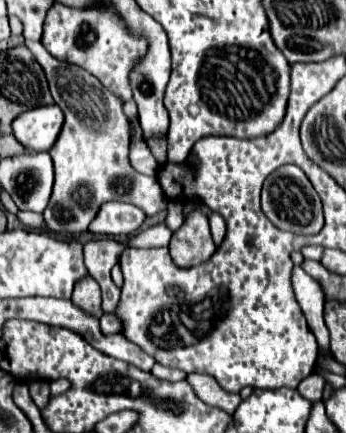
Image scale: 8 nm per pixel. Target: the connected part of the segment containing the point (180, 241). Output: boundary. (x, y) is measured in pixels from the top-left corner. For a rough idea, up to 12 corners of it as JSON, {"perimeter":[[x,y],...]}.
{"perimeter":[[201,202],[173,232],[177,266],[207,262],[215,244]]}

